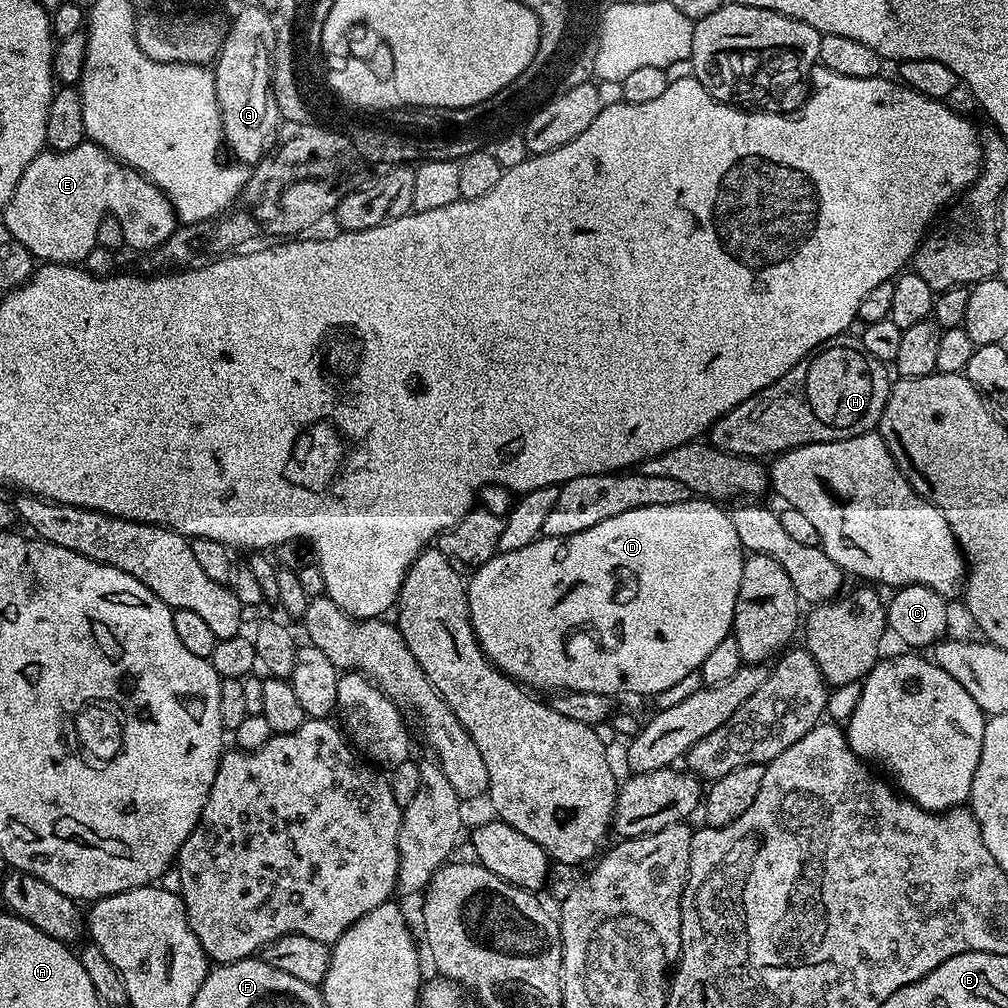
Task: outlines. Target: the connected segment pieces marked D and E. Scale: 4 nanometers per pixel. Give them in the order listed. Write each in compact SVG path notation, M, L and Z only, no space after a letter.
M689 498L674 506L642 506L626 510L626 514L614 514L590 530L578 530L578 534L569 536L545 536L522 546L522 550L497 552L490 562L475 569L466 580L468 590L468 613L472 629L476 632L476 641L498 671L528 690L541 688L547 694L561 692L589 692L606 694L613 698L619 692L633 692L636 696L654 698L659 692L670 690L677 682L682 682L686 674L699 672L714 646L730 636L733 631L732 619L735 614L735 599L738 598L739 582L742 579L746 550L741 546L738 533L734 531L734 522L727 511L723 512L719 503L707 498Z
M85 142L74 146L74 150L40 152L38 158L26 166L26 174L18 178L18 186L2 210L2 221L37 261L79 265L92 251L97 251L98 226L107 215L122 222L124 243L129 249L132 247L136 254L162 246L162 242L166 242L166 238L170 238L178 226L175 206L167 193L140 171L121 163L107 149L93 142Z

